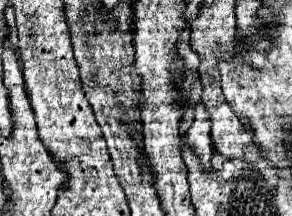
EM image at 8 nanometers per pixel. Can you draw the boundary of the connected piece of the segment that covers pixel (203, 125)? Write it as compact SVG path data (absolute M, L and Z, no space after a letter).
M192 104L194 108L194 122L186 134L186 138L192 142L202 166L206 172L210 172L210 158L212 158L212 140L210 140L210 116L202 104Z

